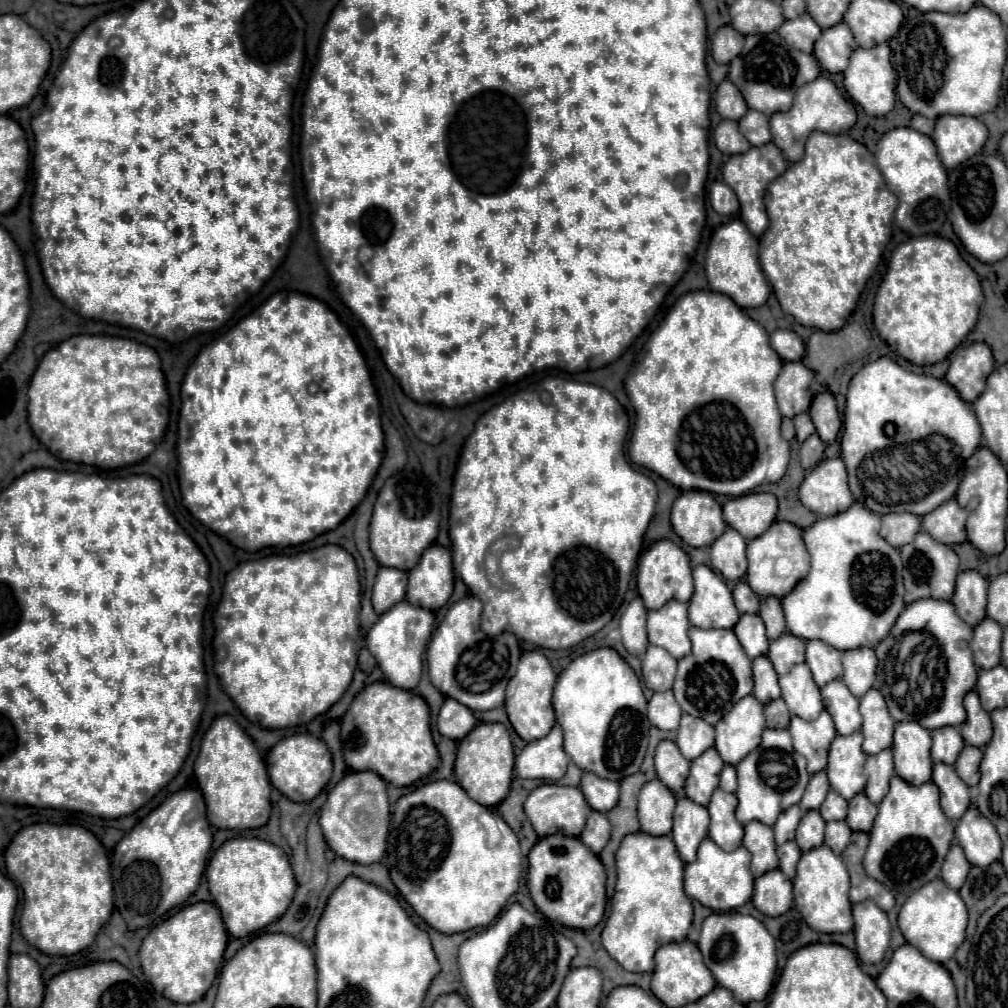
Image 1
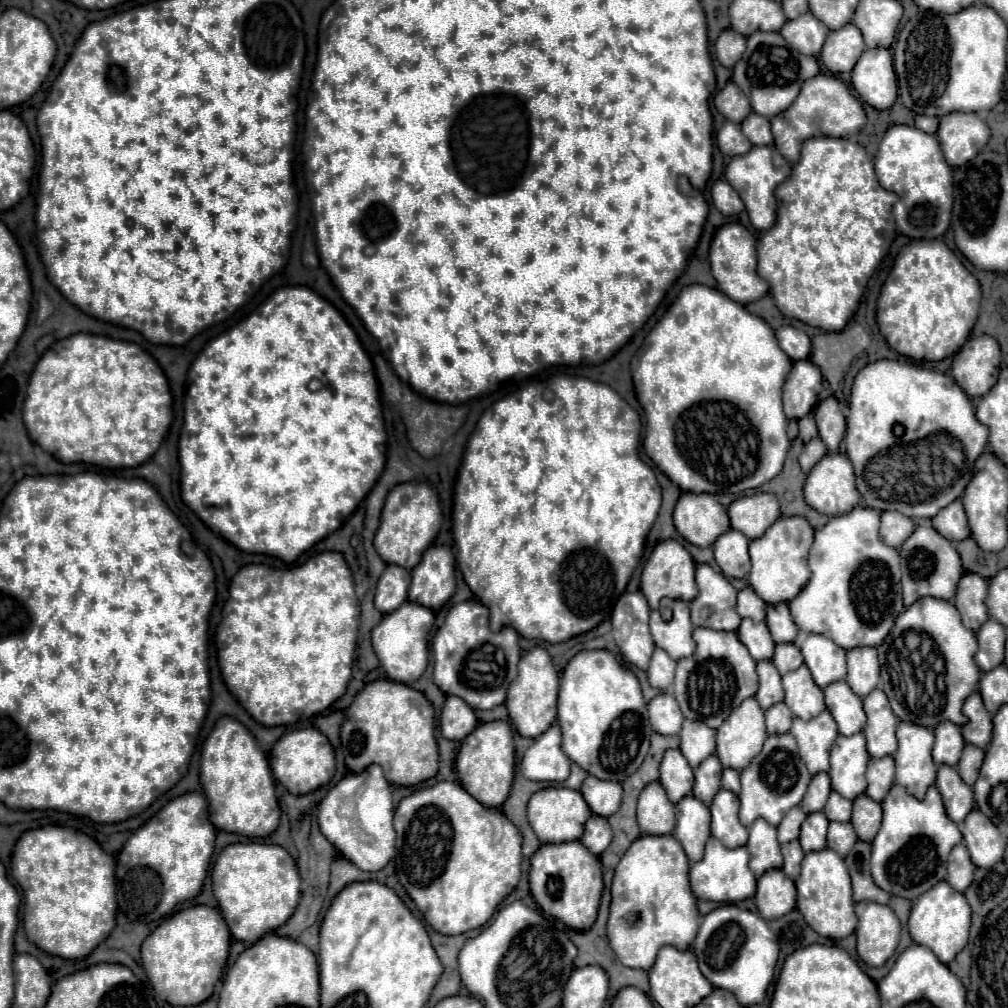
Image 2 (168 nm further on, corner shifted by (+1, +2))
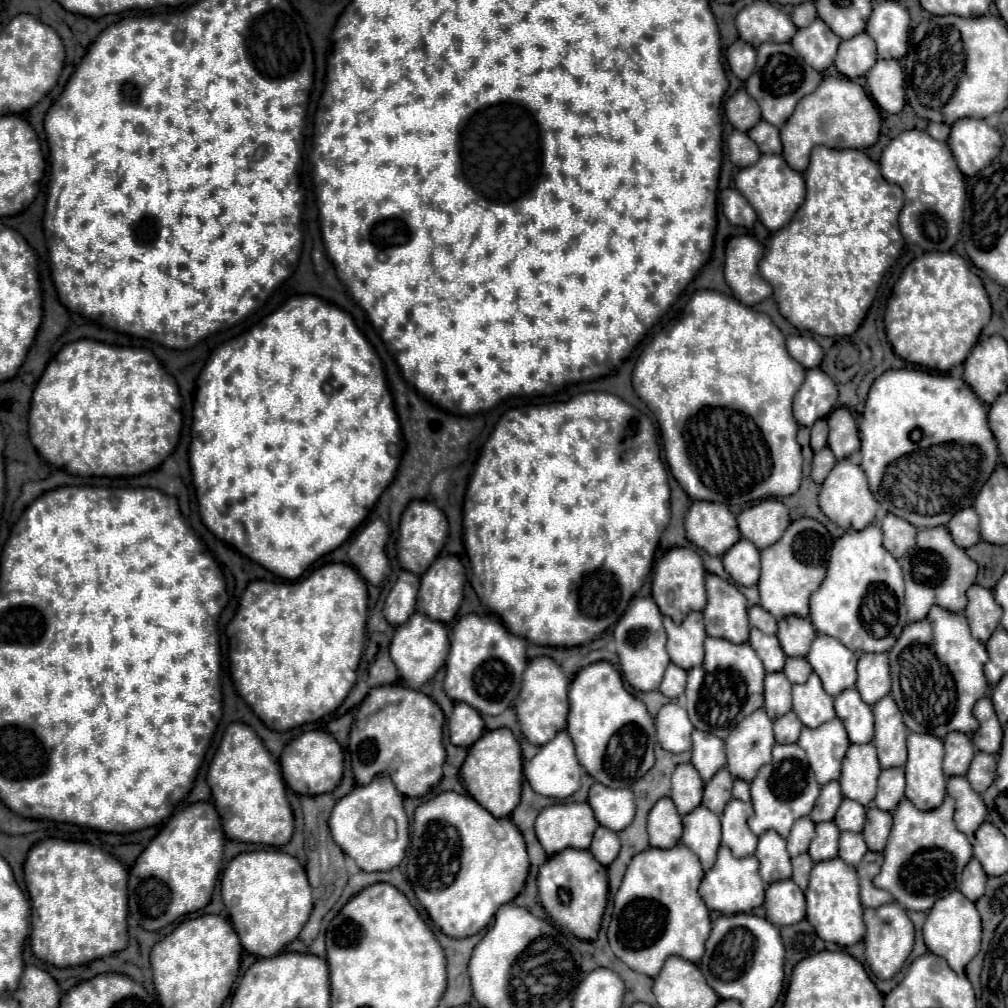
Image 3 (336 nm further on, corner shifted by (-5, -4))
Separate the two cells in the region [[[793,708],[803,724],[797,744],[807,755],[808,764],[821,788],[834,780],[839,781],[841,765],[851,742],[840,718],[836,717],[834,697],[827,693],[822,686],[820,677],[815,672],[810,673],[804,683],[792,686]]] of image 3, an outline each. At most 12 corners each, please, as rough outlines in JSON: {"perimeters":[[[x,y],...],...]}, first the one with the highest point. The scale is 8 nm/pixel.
{"perimeters":[[[810,673],[792,686],[793,708],[803,727],[836,717],[834,697]],[[840,718],[803,727],[797,744],[820,788],[839,781],[851,744]]]}

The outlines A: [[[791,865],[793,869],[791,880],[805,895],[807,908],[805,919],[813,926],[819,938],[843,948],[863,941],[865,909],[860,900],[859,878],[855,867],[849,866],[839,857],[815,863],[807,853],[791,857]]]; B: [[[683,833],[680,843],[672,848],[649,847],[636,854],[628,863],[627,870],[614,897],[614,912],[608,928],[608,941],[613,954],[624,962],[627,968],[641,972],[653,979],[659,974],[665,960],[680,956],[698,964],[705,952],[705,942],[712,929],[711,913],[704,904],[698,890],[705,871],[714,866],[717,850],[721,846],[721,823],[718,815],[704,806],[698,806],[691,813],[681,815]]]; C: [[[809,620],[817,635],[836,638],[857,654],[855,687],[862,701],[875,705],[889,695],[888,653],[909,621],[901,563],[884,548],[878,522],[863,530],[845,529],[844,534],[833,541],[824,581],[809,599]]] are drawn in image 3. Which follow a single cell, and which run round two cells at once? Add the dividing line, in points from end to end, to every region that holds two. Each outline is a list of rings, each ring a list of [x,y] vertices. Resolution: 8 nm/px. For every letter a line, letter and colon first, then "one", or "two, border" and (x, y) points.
A: two, border (814, 862), (808, 877), (804, 891)
B: two, border (680, 843), (683, 843), (696, 856), (704, 871)
C: two, border (887, 653), (864, 652), (858, 656)

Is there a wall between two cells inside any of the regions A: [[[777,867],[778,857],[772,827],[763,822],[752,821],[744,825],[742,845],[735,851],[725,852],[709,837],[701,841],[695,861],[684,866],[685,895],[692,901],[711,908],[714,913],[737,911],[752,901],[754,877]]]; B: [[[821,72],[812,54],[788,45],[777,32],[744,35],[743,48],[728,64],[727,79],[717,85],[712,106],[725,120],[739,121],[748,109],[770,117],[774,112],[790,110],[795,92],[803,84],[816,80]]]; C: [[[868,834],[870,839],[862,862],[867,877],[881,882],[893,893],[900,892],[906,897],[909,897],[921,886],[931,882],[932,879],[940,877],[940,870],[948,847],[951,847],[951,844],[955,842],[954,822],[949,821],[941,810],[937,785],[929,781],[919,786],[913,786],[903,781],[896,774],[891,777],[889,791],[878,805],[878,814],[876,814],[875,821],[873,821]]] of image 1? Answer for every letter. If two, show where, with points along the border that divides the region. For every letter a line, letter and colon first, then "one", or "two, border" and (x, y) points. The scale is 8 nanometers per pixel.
A: two, border (741, 845), (750, 854), (749, 869), (753, 877)
B: two, border (727, 79), (734, 84), (748, 108)
C: one

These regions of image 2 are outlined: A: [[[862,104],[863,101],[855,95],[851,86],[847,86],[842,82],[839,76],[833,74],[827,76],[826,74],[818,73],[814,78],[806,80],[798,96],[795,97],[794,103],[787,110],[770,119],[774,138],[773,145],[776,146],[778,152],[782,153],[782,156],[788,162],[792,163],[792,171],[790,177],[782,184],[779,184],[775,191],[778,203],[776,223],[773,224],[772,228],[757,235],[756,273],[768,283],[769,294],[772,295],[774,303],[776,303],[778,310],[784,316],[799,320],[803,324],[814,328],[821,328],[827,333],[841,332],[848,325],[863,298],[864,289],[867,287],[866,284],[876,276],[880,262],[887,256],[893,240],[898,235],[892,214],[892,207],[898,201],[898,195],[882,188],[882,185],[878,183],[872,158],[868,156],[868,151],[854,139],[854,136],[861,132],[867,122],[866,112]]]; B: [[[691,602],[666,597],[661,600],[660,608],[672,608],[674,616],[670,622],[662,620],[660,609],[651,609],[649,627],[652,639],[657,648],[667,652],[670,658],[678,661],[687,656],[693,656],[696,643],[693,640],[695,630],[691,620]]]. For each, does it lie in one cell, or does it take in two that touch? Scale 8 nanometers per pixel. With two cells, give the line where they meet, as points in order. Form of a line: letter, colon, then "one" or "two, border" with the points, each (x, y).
A: two, border (853, 137), (812, 136), (801, 145), (800, 155), (792, 164)
B: one

